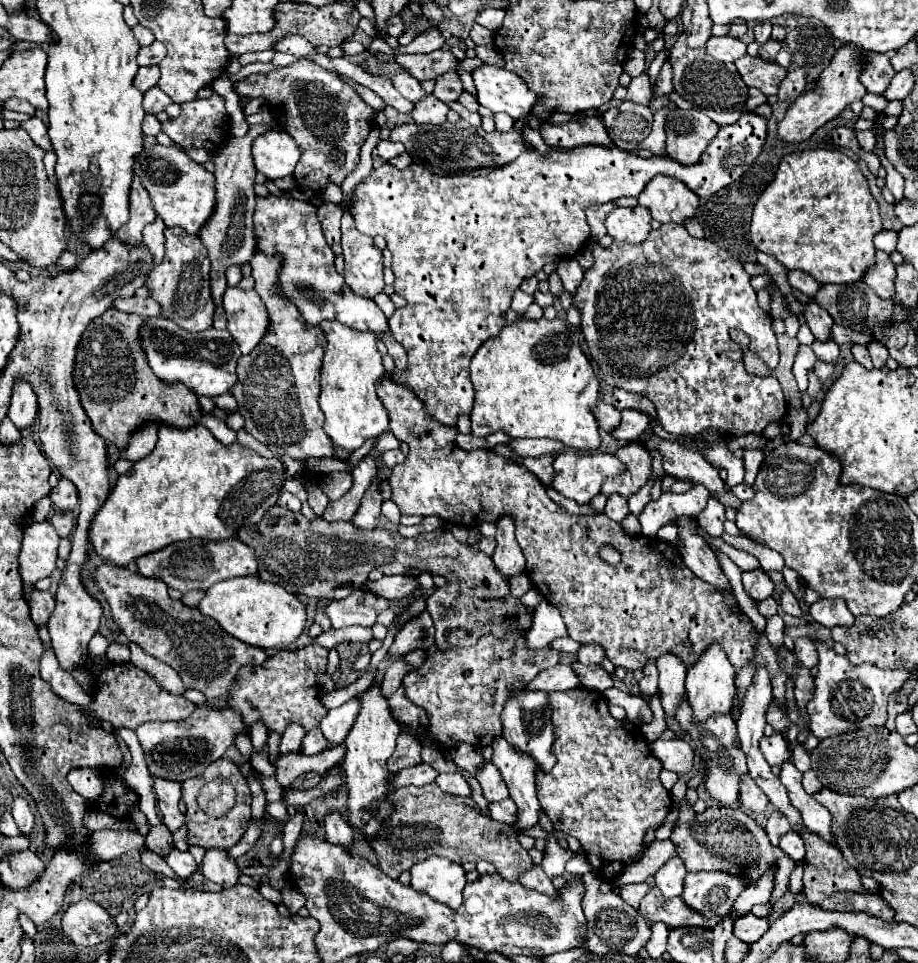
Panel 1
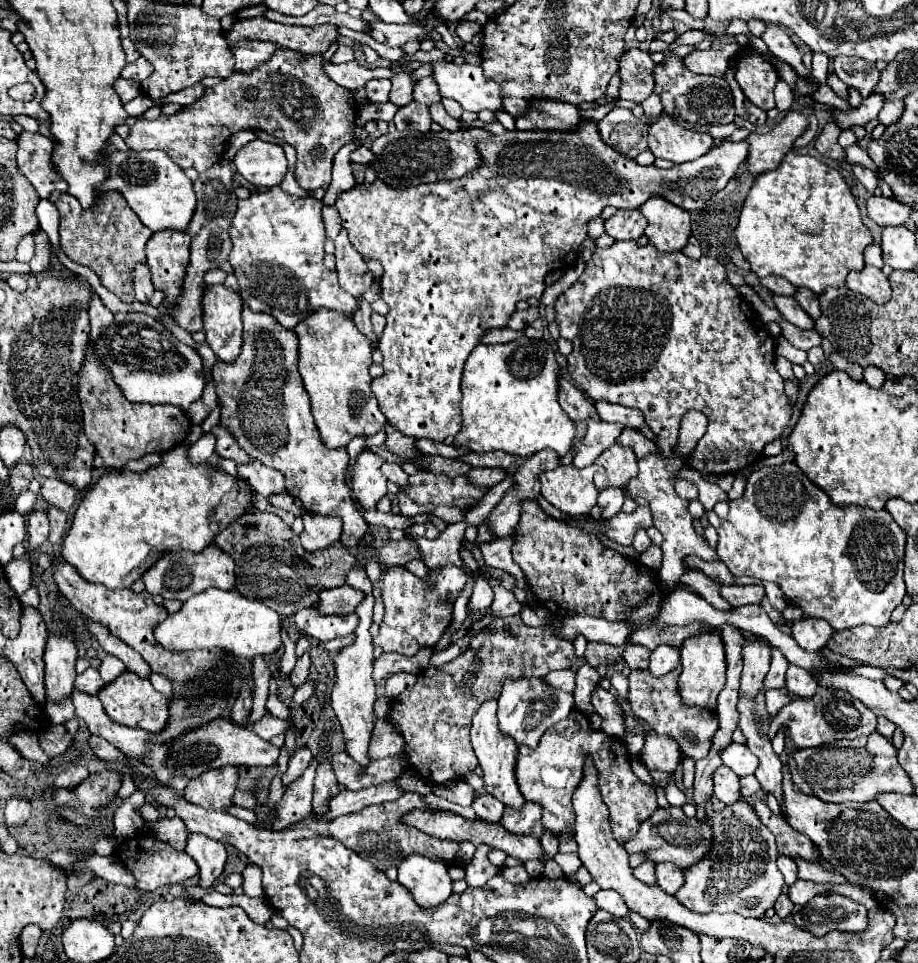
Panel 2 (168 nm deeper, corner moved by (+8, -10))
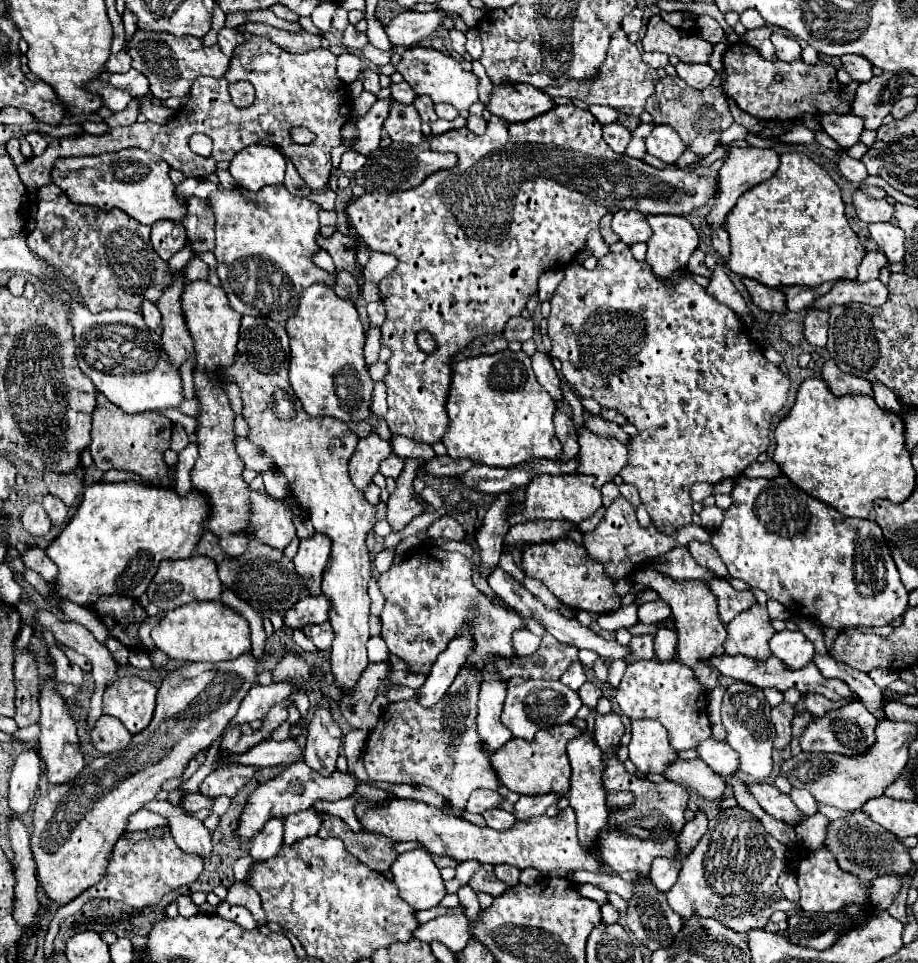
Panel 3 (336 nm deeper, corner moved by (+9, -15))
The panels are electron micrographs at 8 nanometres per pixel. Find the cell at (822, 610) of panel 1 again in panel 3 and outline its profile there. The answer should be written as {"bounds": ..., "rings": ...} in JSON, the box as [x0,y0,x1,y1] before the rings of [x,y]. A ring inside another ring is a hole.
{"bounds":[769,630,815,670],"rings":[[[791,630],[775,632],[773,638],[769,640],[769,648],[771,654],[785,664],[785,668],[793,670],[809,664],[815,654],[813,644],[801,632],[791,632]]]}

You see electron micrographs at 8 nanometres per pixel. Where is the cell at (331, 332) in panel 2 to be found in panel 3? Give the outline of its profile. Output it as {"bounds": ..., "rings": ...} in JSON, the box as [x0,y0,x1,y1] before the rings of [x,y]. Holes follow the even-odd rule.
{"bounds":[285,284,373,422],"rings":[[[313,284],[301,292],[297,312],[285,322],[291,344],[289,384],[311,416],[333,416],[361,422],[369,418],[373,380],[363,358],[365,330],[351,300],[339,298],[327,284]]]}

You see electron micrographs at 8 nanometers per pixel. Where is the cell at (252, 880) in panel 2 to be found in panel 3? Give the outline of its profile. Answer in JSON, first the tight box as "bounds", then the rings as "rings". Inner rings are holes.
{"bounds":[225,882,267,926],"rings":[[[235,882],[231,888],[229,888],[229,894],[225,898],[227,904],[237,904],[237,906],[245,906],[253,916],[255,920],[259,922],[259,926],[265,926],[267,924],[267,918],[265,918],[265,912],[261,908],[261,898],[259,894],[245,882]]]}

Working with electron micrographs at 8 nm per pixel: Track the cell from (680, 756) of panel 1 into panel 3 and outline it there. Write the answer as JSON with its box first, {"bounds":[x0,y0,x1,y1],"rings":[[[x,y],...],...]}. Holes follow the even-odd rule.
{"bounds":[629,720,677,774],"rings":[[[631,720],[629,758],[639,772],[661,774],[677,758],[669,744],[667,730],[653,720]]]}

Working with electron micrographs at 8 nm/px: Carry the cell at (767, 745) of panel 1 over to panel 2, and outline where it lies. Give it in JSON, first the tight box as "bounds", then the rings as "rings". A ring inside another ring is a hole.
{"bounds":[722,743,758,777],"rings":[[[730,743],[730,745],[722,751],[722,761],[724,761],[724,765],[728,765],[738,777],[754,775],[754,771],[758,769],[758,757],[756,757],[746,745],[738,745],[738,743]]]}

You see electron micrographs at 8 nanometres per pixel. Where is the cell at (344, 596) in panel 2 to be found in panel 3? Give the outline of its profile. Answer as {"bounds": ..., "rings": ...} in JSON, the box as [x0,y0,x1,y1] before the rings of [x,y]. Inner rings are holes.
{"bounds":[283,596,329,628],"rings":[[[305,596],[283,614],[283,622],[289,628],[323,624],[327,620],[329,620],[329,602],[325,596]]]}

